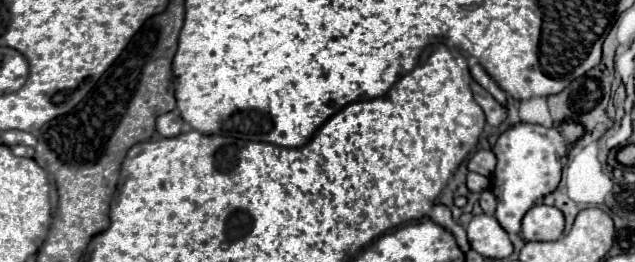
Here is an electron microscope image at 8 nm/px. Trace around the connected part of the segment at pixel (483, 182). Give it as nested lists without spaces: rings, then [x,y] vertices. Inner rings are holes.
[[[470,172],[470,174],[468,174],[468,182],[466,182],[466,186],[468,186],[470,192],[482,192],[482,190],[486,190],[486,188],[490,186],[490,180],[488,180],[486,176],[482,176],[482,174]]]

